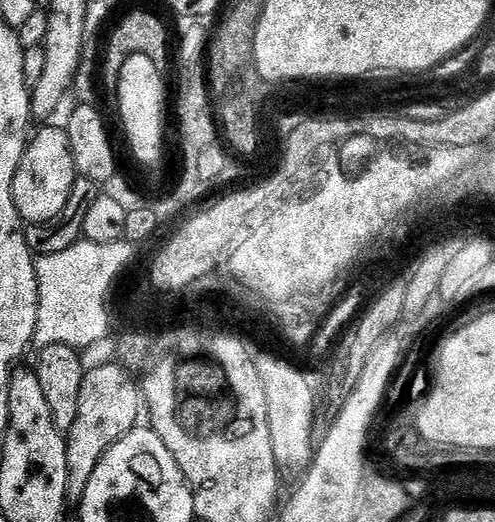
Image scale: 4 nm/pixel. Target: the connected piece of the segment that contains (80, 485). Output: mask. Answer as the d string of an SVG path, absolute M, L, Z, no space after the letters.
M118 364L95 366L84 373L81 380L81 400L77 400L77 420L66 435L67 440L67 501L77 504L89 488L93 468L101 456L117 440L140 425L141 390L136 379Z

